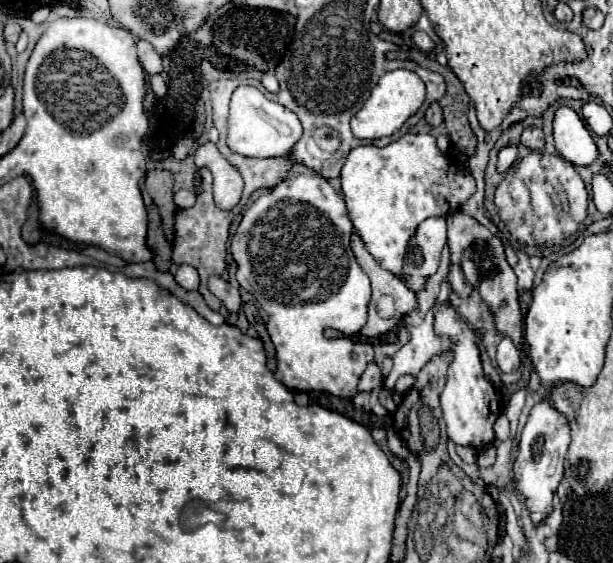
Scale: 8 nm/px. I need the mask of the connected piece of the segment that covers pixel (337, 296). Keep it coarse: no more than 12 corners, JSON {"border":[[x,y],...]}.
{"border":[[298,164],[246,208],[236,280],[274,376],[356,394],[372,286],[342,196]]}

